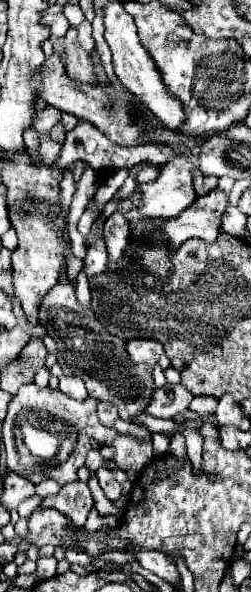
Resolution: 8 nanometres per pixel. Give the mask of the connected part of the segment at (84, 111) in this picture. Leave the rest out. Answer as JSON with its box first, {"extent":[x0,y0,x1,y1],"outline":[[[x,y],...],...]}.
{"extent":[37,54,141,146],"outline":[[[53,54],[51,58],[45,60],[45,66],[41,66],[41,90],[37,90],[37,96],[43,98],[49,106],[61,110],[61,112],[69,112],[81,120],[87,120],[89,124],[93,124],[97,130],[101,130],[111,142],[121,144],[121,146],[135,146],[141,144],[141,136],[134,122],[136,119],[132,107],[129,114],[129,100],[131,94],[125,88],[89,88],[89,86],[77,86],[67,74],[65,74],[65,64],[63,60]]]}

